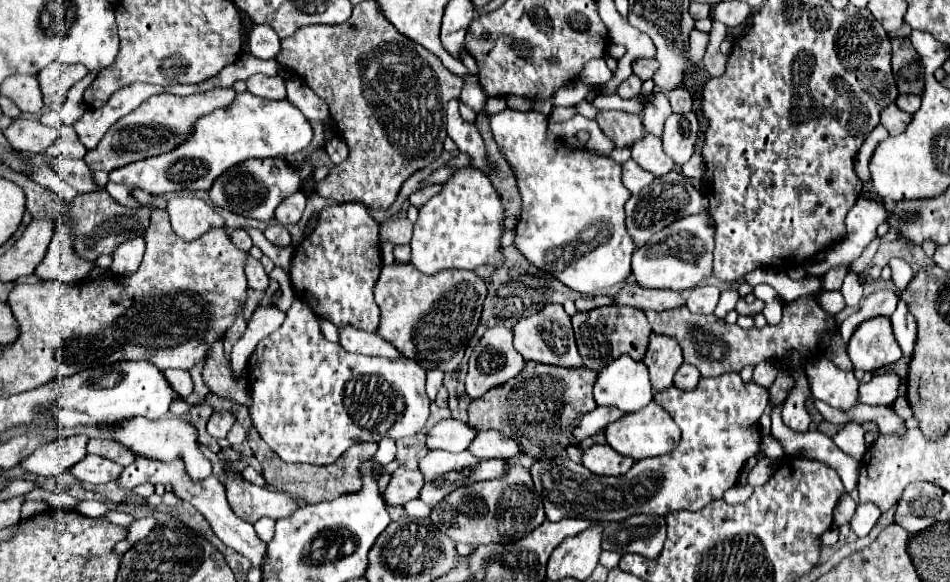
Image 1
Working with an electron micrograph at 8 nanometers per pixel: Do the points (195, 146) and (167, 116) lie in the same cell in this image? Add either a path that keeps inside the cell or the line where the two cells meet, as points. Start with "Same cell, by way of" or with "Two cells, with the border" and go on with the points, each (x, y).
Two cells, with the border (110, 172), (120, 167), (124, 168), (126, 165), (141, 161), (142, 159), (157, 157), (158, 155), (173, 151), (192, 136), (198, 119), (215, 110)

